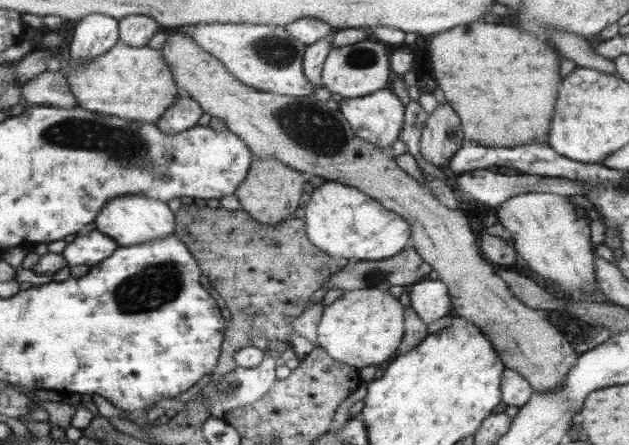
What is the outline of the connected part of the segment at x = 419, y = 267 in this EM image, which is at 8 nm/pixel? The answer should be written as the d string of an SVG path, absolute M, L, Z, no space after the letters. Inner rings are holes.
M412 246L400 251L392 258L385 258L379 261L373 260L349 260L349 267L341 271L339 275L333 275L333 279L323 283L324 289L341 289L344 293L360 289L379 289L387 291L391 285L411 286L426 279L432 271L432 264L425 263L424 258L415 251Z

